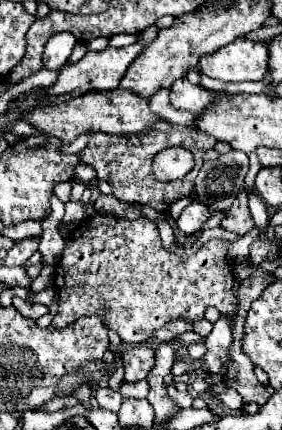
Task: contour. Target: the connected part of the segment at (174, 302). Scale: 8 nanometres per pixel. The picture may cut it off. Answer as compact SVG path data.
M96 213L78 223L74 235L66 239L64 253L56 265L54 285L60 293L60 307L52 319L54 327L64 327L74 323L82 315L96 315L98 305L108 305L108 313L104 315L104 323L108 329L114 329L122 341L140 343L152 337L152 333L164 327L168 321L186 319L198 321L208 305L216 307L220 313L236 315L236 299L232 295L232 267L228 263L228 251L232 243L224 239L212 239L202 245L202 249L190 257L172 255L164 249L158 227L154 221L140 219L120 219L108 213Z

